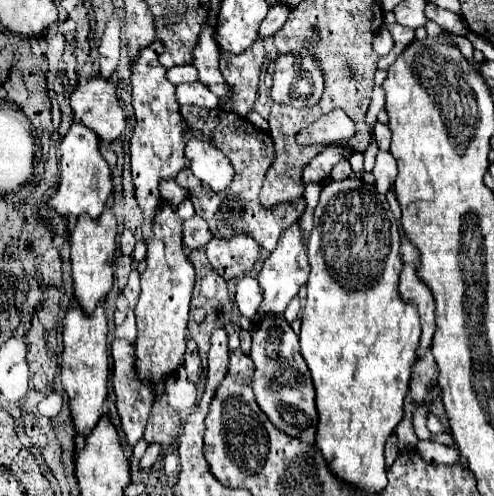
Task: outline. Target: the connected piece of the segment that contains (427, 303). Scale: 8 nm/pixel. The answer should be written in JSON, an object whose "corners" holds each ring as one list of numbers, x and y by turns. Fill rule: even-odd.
{"corners":[[414,264,402,266,398,294,404,302,414,304,418,308,420,322,422,322,422,336,420,336,420,346,416,350,416,356,424,358,434,336,434,298,430,288,426,288,426,284,422,284,418,276,414,276]]}

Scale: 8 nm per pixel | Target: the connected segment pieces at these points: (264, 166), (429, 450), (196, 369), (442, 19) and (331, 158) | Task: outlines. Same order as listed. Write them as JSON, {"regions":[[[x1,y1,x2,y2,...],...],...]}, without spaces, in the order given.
{"regions":[[[190,106,190,108,180,108,180,114,190,128,187,138,204,140,214,148,222,150,224,156,230,158,236,170,232,186,228,186,220,194,204,194,201,181,192,174,190,168,183,168,179,172,175,180,181,187,190,190,192,195,190,200,196,208,196,214,208,222,210,232,216,238,230,238,240,230,250,234,264,250,274,250,282,230,294,224,300,218,300,212,304,212,306,200,300,198,294,204,278,204,278,208,270,208,270,210,262,208,258,200,258,190,262,188,264,174,274,160,274,144,270,140,270,134,254,128,246,118,234,116,232,112,224,112,222,108,206,110,206,108]],[[418,440,416,450,428,464,458,464,456,448,448,448,434,440]],[[188,338,188,348,186,348,186,358,184,358,184,368,188,372,188,378,190,382,198,382,200,378,200,356,198,356,198,348,196,348,196,342,192,338]],[[426,4,426,10,424,10,426,18,436,22,438,26,442,26,446,32,450,34,460,34,460,36,466,36,468,34,468,28,464,24,464,20,454,14,454,12,448,12,448,10,442,10,438,8,436,4]],[[326,146,318,156,314,156,306,164,306,168,302,170,302,182,304,184,322,182,330,174,334,164,338,164,338,160,342,158,350,158,350,150,340,148,340,146]]]}

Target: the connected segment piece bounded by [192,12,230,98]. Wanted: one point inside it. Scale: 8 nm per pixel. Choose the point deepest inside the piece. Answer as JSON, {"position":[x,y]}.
{"position":[205,56]}

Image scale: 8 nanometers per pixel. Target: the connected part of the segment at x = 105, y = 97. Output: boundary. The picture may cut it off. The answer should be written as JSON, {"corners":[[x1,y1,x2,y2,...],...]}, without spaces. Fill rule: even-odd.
{"corners":[[90,78,72,92,70,106,74,116,86,124,102,142,114,142,124,126,124,110,116,96,116,86,104,78]]}

